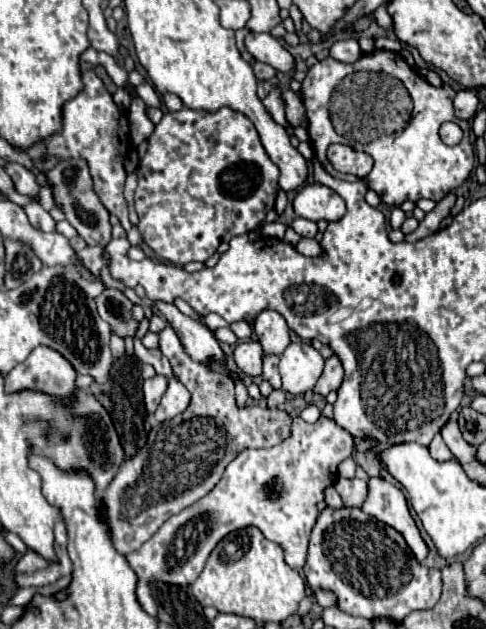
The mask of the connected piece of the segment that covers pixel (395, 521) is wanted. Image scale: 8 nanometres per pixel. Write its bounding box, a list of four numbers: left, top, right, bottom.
[362,478,428,560]

